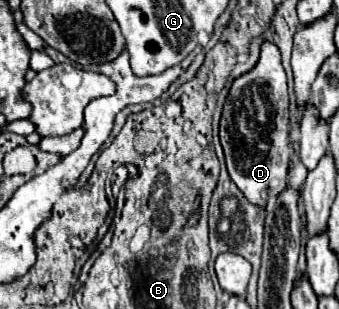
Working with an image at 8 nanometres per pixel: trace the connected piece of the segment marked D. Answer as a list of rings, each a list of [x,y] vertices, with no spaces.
[[[264,41],[258,65],[232,83],[220,119],[220,141],[230,179],[248,201],[262,207],[270,197],[284,191],[288,179],[288,159],[292,153],[288,147],[288,101],[280,51],[274,43]]]

